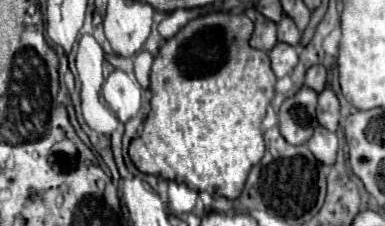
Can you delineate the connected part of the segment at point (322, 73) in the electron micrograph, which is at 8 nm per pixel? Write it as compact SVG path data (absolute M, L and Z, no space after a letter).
M322 64L312 66L312 68L308 70L308 74L306 74L306 86L312 88L314 92L318 92L318 94L324 90L326 80L328 80L328 72L326 72L326 68L324 68Z

